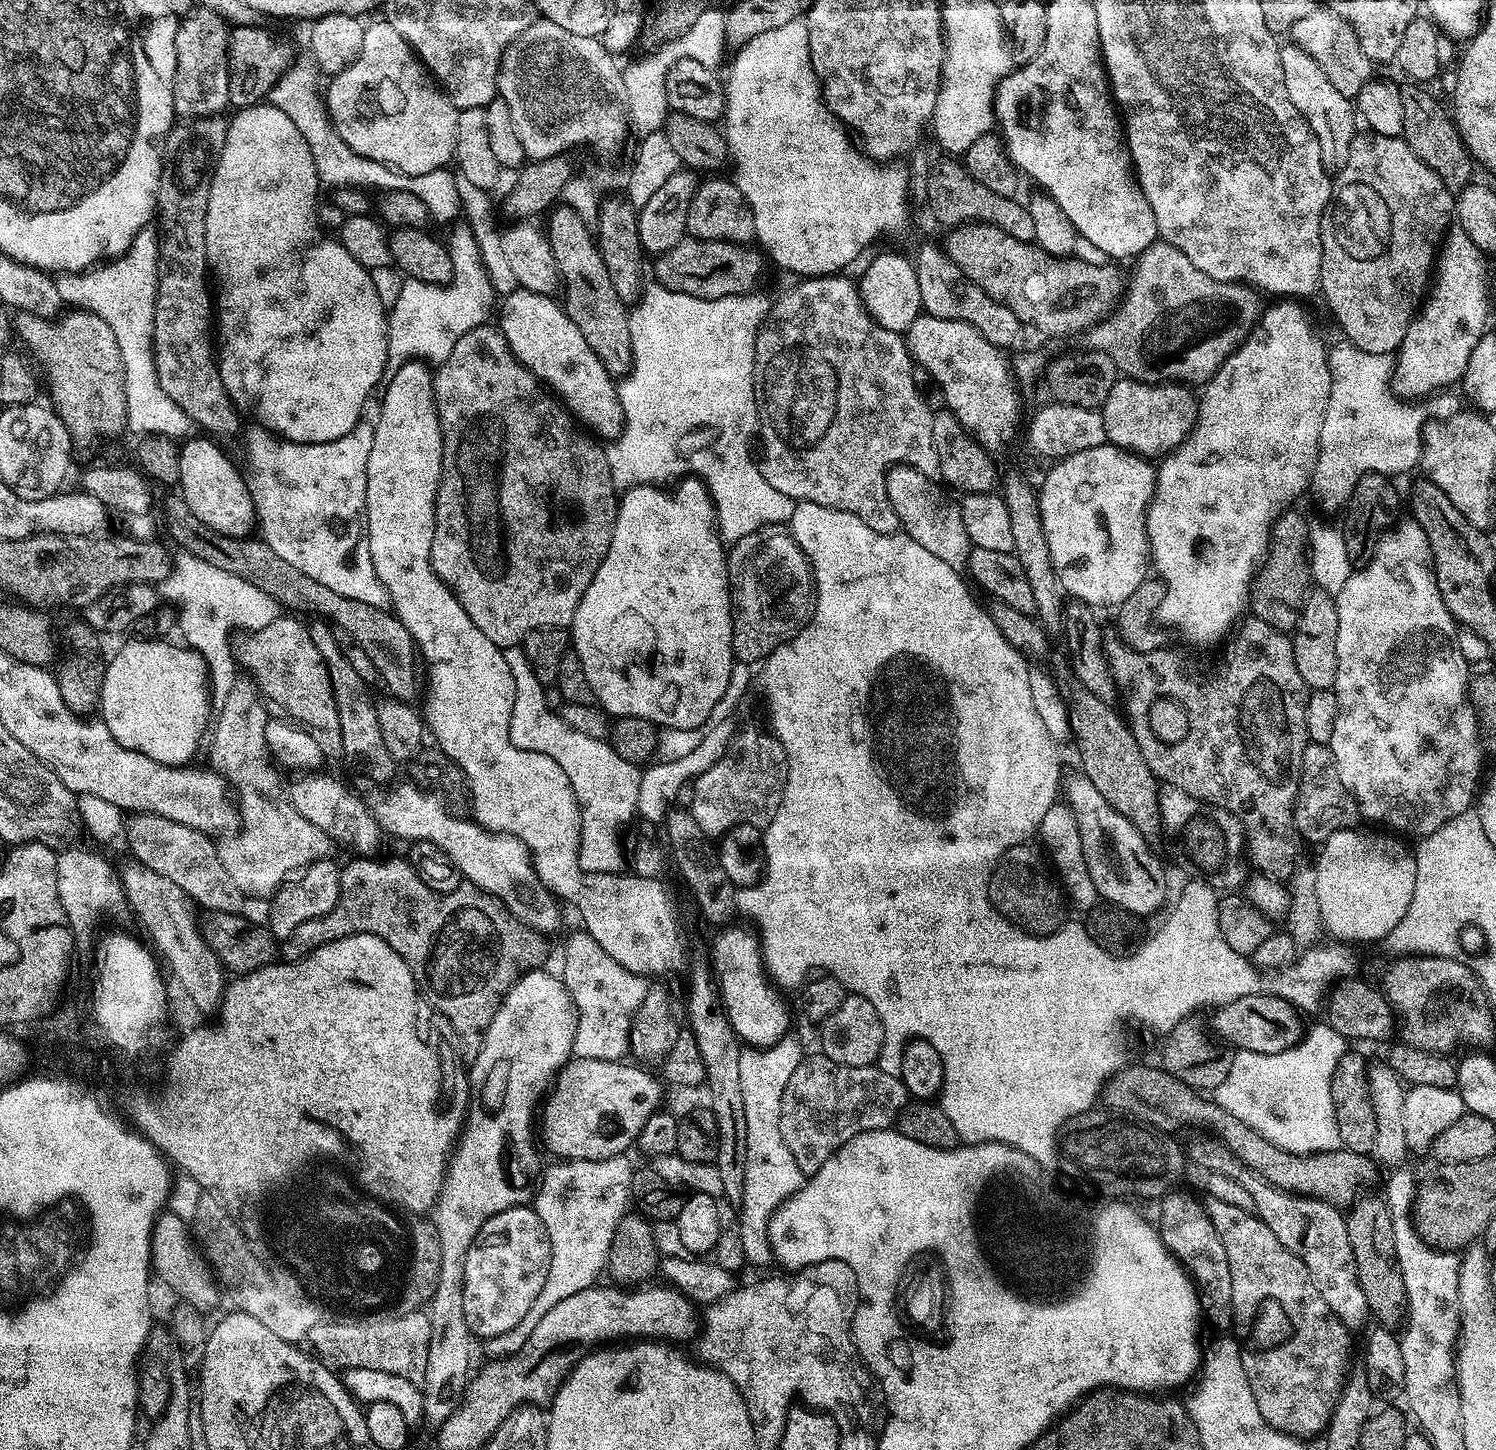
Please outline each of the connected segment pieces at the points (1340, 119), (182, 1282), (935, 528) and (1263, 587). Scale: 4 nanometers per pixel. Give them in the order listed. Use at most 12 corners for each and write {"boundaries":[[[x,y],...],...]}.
{"boundaries":[[[1280,49],[1286,94],[1338,173],[1358,134],[1351,99],[1306,50]],[[169,1210],[152,1228],[152,1272],[207,1310],[218,1281],[189,1225]],[[911,465],[887,493],[905,535],[951,569],[972,543],[959,501]],[[1309,521],[1272,523],[1250,612],[1292,630],[1310,590]]]}

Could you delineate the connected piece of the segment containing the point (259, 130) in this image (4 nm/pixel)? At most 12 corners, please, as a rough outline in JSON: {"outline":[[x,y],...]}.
{"outline":[[231,117],[206,206],[222,386],[295,444],[361,423],[377,281],[298,126]]}

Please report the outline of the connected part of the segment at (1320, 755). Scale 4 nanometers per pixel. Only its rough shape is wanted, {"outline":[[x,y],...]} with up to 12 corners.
{"outline":[[1328,745],[1302,754],[1293,805],[1305,841],[1361,819]]}

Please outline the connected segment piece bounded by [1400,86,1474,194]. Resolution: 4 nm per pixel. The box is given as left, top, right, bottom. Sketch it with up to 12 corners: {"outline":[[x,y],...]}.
{"outline":[[1401,87],[1403,140],[1454,194],[1474,161],[1456,121]]}

